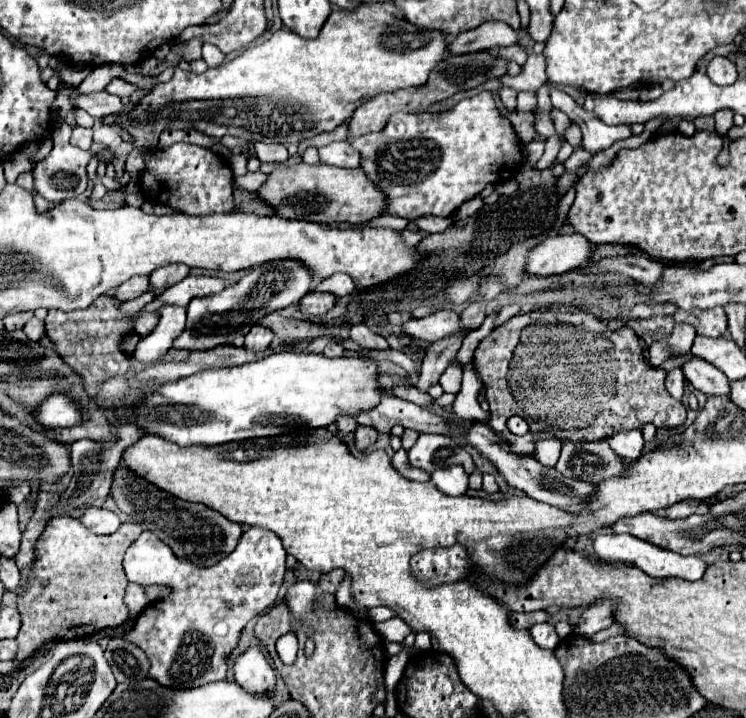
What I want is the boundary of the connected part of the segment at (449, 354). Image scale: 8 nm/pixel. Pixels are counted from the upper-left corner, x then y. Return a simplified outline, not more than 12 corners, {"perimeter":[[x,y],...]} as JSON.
{"perimeter":[[463,337],[433,343],[417,381],[427,393],[457,355]]}

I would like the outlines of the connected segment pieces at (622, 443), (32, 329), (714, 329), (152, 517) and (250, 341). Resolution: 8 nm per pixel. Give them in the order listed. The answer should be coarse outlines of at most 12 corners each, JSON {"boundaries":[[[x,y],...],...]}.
{"boundaries":[[[619,429],[605,441],[633,461],[645,445],[639,429]],[[33,317],[23,333],[37,341],[45,335],[43,321]],[[721,307],[677,309],[677,323],[691,323],[697,335],[727,335]],[[121,463],[111,497],[177,559],[211,567],[239,523],[155,487]],[[253,325],[245,335],[245,347],[251,351],[267,349],[273,331]]]}

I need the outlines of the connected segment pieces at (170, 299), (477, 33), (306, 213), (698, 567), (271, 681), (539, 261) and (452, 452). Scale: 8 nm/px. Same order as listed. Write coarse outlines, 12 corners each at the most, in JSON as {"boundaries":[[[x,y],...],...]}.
{"boundaries":[[[189,275],[145,309],[187,307],[191,299],[221,293],[225,281]],[[493,21],[461,31],[449,53],[515,43],[515,29]],[[277,165],[257,189],[275,215],[363,223],[383,193],[363,169]],[[597,535],[593,557],[651,577],[699,581],[699,555],[683,557],[633,535]],[[261,645],[233,663],[235,681],[251,693],[275,689],[275,669]],[[555,235],[527,251],[525,275],[561,275],[589,261],[591,243]],[[419,435],[411,465],[429,473],[461,465],[475,469],[465,447],[447,435]]]}

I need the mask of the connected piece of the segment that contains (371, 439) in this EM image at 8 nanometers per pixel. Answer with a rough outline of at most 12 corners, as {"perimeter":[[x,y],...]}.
{"perimeter":[[359,425],[355,441],[359,449],[367,449],[377,439],[373,427]]}

